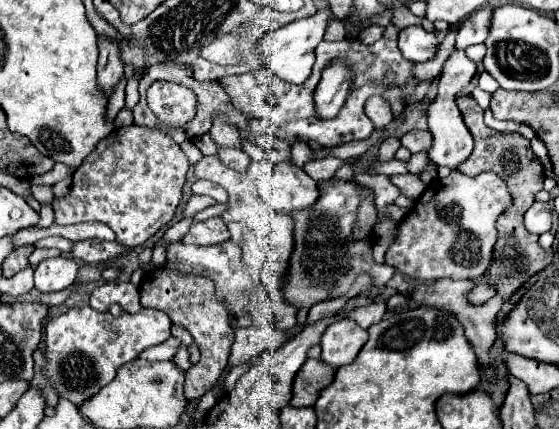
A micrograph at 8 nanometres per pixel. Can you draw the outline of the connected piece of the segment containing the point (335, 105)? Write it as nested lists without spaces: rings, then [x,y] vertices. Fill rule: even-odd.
[[[335,62],[325,68],[323,78],[315,90],[315,104],[321,118],[333,118],[339,114],[347,92],[351,86],[351,72],[341,64]]]

